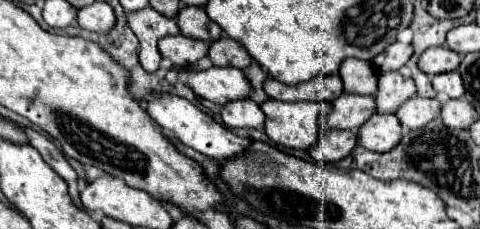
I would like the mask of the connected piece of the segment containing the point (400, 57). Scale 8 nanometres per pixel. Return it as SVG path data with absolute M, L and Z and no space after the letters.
M394 42L390 46L386 46L386 50L378 56L374 56L374 64L380 72L390 72L390 70L400 70L408 58L412 54L412 46L406 46L406 44L400 44L400 42Z

